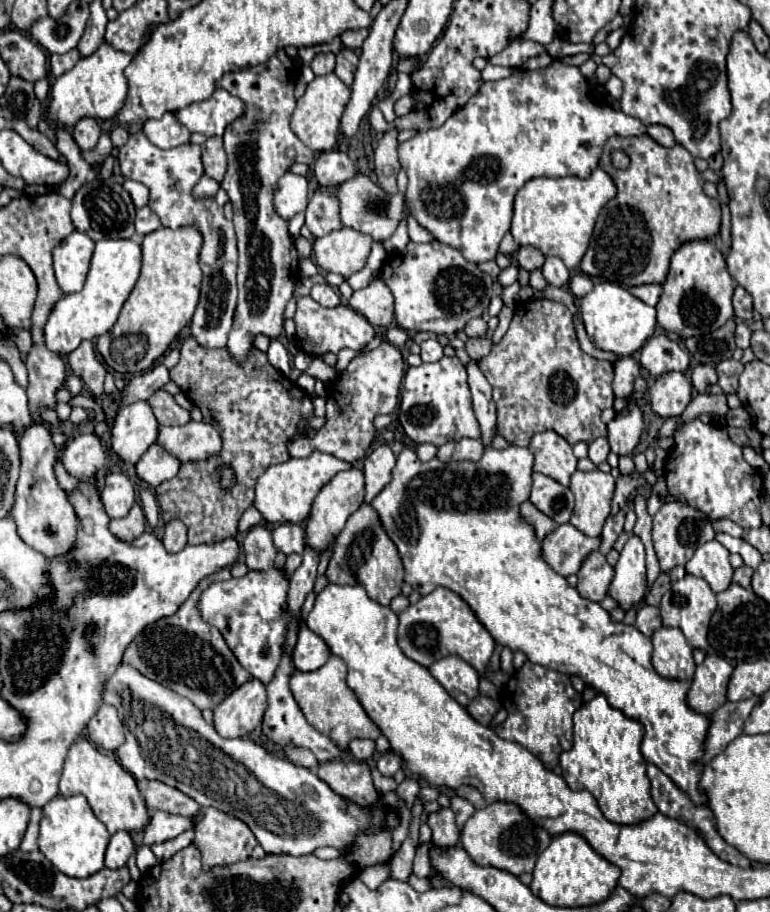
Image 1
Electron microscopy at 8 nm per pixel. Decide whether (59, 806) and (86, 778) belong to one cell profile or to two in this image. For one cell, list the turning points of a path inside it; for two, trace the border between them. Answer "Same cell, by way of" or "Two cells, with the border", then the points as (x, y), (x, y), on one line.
Two cells, with the border (59, 794), (65, 796), (85, 795), (85, 798), (88, 798), (89, 806), (92, 806), (96, 817), (104, 823), (111, 836)

